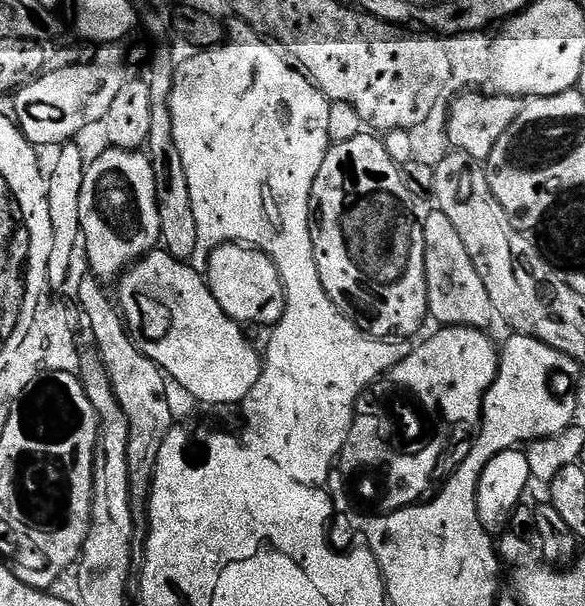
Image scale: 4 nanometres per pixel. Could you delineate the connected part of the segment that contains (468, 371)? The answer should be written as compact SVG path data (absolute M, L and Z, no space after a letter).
M443 327L437 329L434 336L424 341L415 349L412 348L404 359L396 366L394 378L406 386L410 386L420 400L428 402L430 406L438 408L438 400L444 398L444 416L450 416L450 420L468 420L471 425L477 425L482 416L482 397L494 381L498 372L498 352L491 342L484 336L481 329L468 327Z

